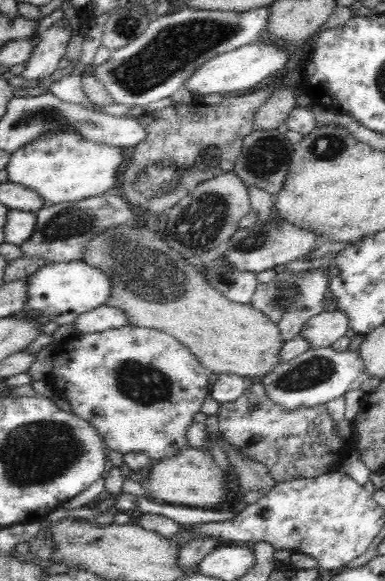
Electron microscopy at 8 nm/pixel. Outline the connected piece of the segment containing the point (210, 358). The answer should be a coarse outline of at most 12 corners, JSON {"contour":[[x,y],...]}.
{"contour":[[146,226],[81,253],[127,325],[169,334],[208,373],[262,377],[284,342]]}

